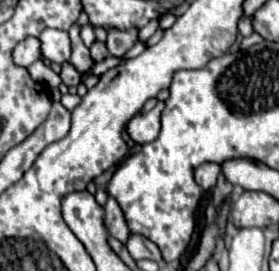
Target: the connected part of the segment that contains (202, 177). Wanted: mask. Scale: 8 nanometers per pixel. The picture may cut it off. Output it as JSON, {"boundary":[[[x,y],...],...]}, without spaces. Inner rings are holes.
{"boundary":[[[205,162],[201,164],[199,168],[195,168],[195,182],[205,190],[209,192],[213,186],[215,186],[215,180],[221,172],[221,166],[219,164],[213,164],[213,162]]]}

